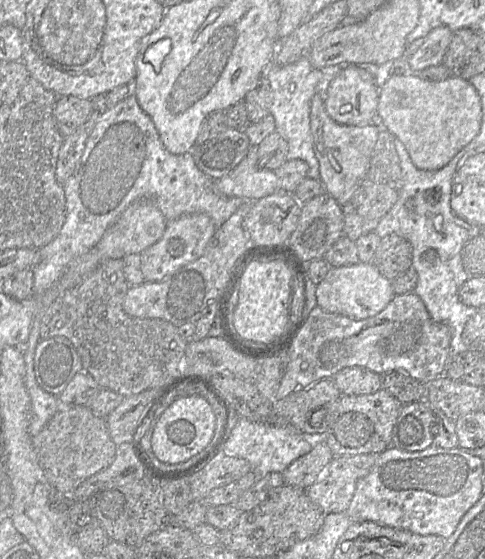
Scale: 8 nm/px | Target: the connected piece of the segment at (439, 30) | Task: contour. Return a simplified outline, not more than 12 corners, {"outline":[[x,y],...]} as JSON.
{"outline":[[431,30],[410,56],[411,70],[442,64],[453,32]]}

